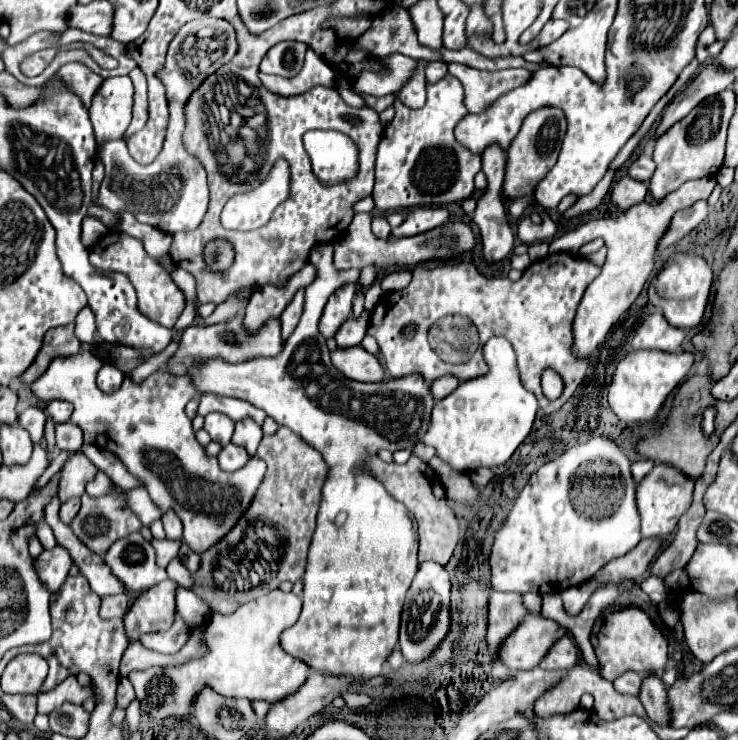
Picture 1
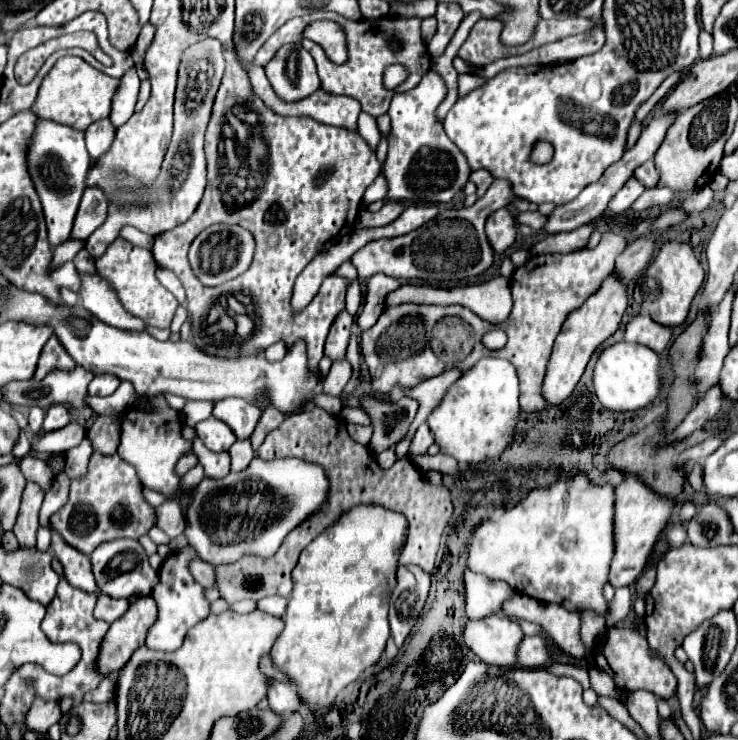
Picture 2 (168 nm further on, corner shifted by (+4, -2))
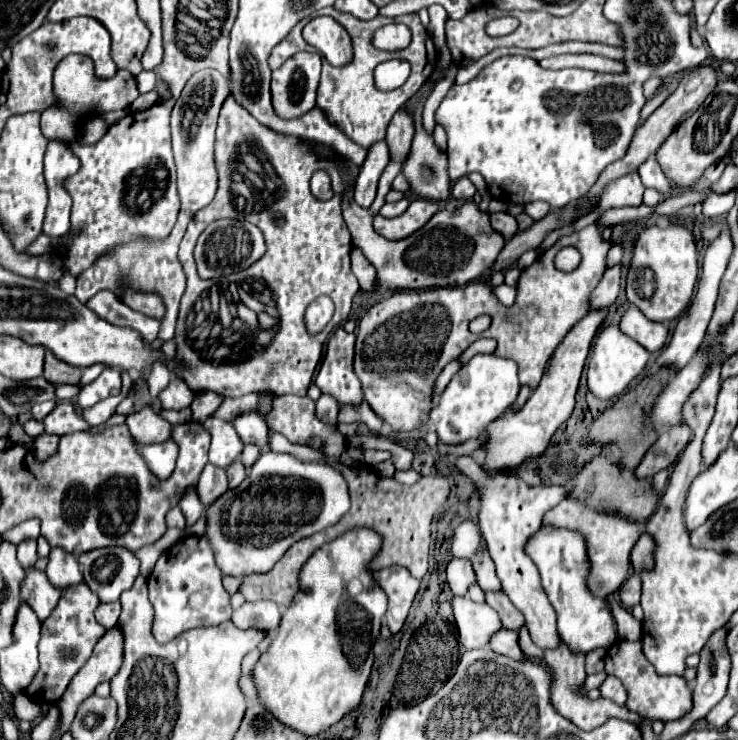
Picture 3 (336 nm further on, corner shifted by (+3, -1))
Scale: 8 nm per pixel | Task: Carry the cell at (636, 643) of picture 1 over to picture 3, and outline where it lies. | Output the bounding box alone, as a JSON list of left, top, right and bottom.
[607,641,689,721]

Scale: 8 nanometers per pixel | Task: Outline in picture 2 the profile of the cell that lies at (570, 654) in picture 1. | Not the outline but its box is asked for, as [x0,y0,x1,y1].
[518,636,550,670]

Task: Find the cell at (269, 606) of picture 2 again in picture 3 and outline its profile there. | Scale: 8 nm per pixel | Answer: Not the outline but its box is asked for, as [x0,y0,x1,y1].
[231,601,281,631]

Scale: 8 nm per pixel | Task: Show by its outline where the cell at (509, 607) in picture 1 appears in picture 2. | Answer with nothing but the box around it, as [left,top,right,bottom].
[464,570,514,620]

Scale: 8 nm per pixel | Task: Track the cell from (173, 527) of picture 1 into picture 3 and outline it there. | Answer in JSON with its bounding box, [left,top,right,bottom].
[167,507,185,529]

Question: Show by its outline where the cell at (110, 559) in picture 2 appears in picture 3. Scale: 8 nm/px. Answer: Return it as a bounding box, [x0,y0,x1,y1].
[77,547,139,603]

